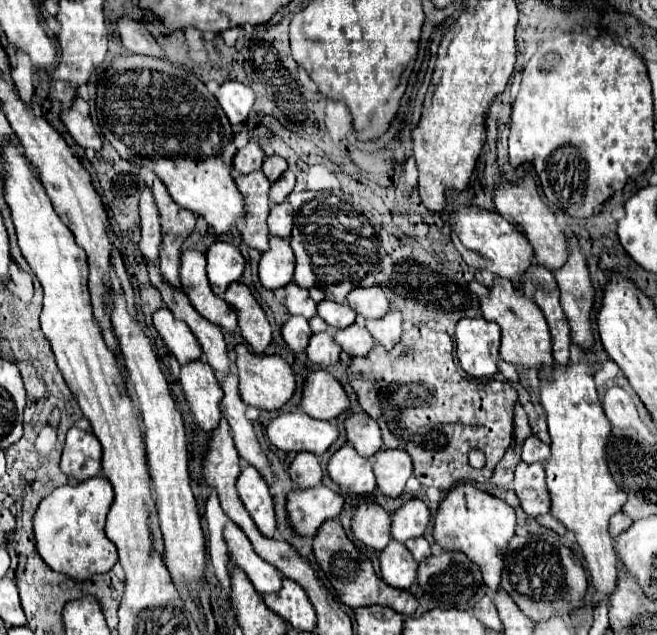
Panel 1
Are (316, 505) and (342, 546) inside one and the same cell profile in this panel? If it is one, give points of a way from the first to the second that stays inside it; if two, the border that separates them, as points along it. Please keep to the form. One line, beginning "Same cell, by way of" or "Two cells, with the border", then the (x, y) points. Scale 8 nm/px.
Two cells, with the border (314, 536), (318, 532), (318, 529), (322, 526), (322, 523), (335, 519)

